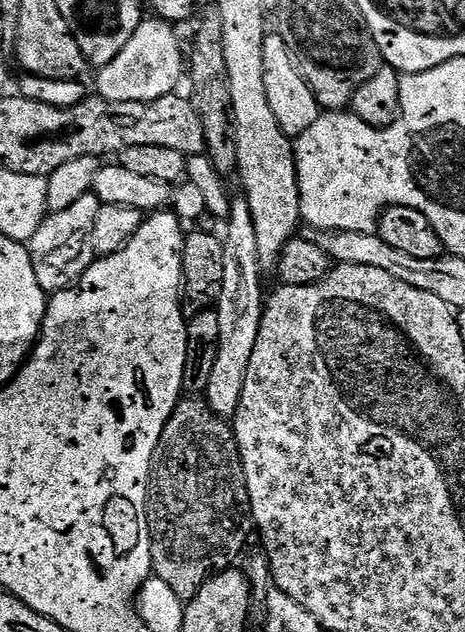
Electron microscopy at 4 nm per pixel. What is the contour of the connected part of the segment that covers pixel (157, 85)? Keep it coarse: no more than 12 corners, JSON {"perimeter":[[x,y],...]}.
{"perimeter":[[144,17],[98,71],[98,97],[148,102],[180,89],[176,27]]}

